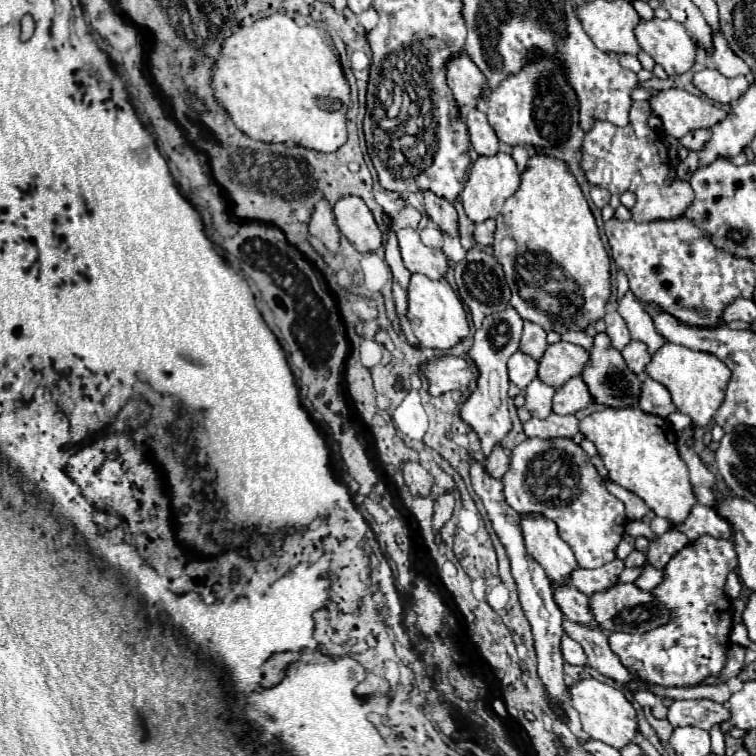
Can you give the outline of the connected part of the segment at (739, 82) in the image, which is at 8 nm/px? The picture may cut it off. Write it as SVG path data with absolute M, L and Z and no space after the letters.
M707 67L707 69L693 73L693 85L703 95L707 95L709 99L713 99L717 103L731 103L747 91L749 81L743 75L729 79L729 77L721 75L717 69Z

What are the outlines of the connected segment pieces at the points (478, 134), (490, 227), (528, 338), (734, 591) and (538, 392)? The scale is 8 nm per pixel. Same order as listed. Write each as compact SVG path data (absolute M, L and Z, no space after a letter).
M471 109L465 117L465 125L471 147L477 151L477 155L495 155L499 151L499 139L491 129L483 111Z
M487 219L487 221L475 225L473 239L475 239L477 245L485 247L485 245L491 245L491 241L493 241L493 233L495 233L495 219Z
M523 321L523 335L521 335L521 351L531 355L535 361L539 361L539 357L543 355L543 349L547 347L547 339L545 339L545 331L541 325L531 323L531 321Z
M729 573L727 577L727 585L725 585L725 593L731 597L731 599L737 599L739 597L739 591L741 591L741 581L735 573Z
M535 379L531 381L531 385L525 387L523 393L525 393L525 409L531 413L531 417L551 415L551 393L555 393L553 387Z

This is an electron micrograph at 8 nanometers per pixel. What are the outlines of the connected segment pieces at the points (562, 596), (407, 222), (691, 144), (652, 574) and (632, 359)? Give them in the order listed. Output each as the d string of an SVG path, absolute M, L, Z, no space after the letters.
M561 583L553 589L553 599L563 615L571 621L583 621L583 625L595 625L591 609L587 609L587 595L579 593L573 585Z
M403 207L395 219L395 225L397 227L413 227L417 229L417 223L421 221L421 213L415 209L415 207Z
M695 129L695 131L689 131L683 139L679 139L679 143L687 149L701 149L705 143L707 143L707 137L709 137L709 131L707 129Z
M649 561L641 567L641 575L635 579L635 585L639 589L645 589L645 591L651 591L655 585L659 585L659 581L663 579L663 573L657 571Z
M631 339L631 341L623 347L621 353L623 353L629 369L635 371L637 375L641 375L641 373L645 371L647 361L651 359L651 355L649 355L649 351L647 351L647 345L641 343L641 341L635 341L635 339Z

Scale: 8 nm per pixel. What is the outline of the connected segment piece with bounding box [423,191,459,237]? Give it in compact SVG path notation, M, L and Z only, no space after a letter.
M423 191L423 199L425 199L425 213L429 215L429 219L447 235L451 237L459 237L457 231L457 211L453 207L453 203L449 203L447 199L437 197L431 191Z

